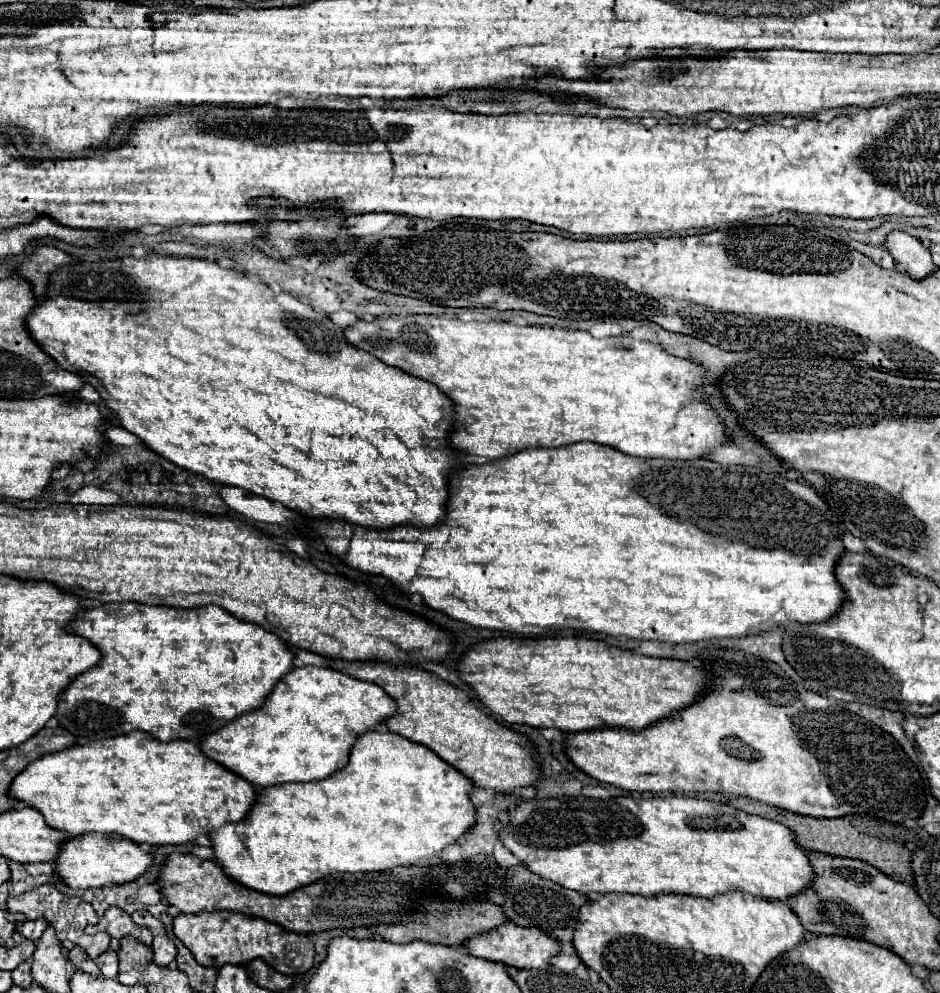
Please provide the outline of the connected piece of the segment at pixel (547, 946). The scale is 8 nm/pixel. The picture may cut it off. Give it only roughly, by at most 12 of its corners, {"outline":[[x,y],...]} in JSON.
{"outline":[[509,921],[465,943],[475,957],[547,969],[561,943]]}

